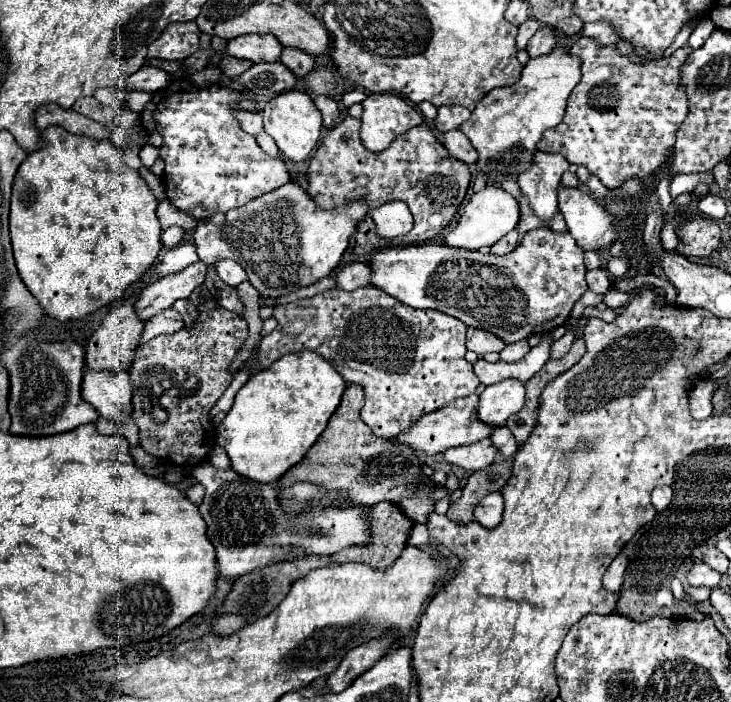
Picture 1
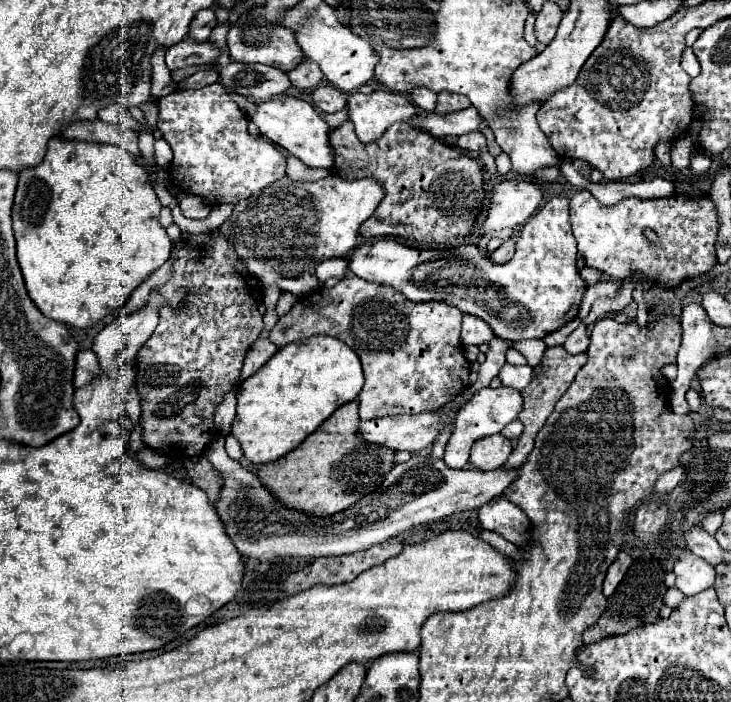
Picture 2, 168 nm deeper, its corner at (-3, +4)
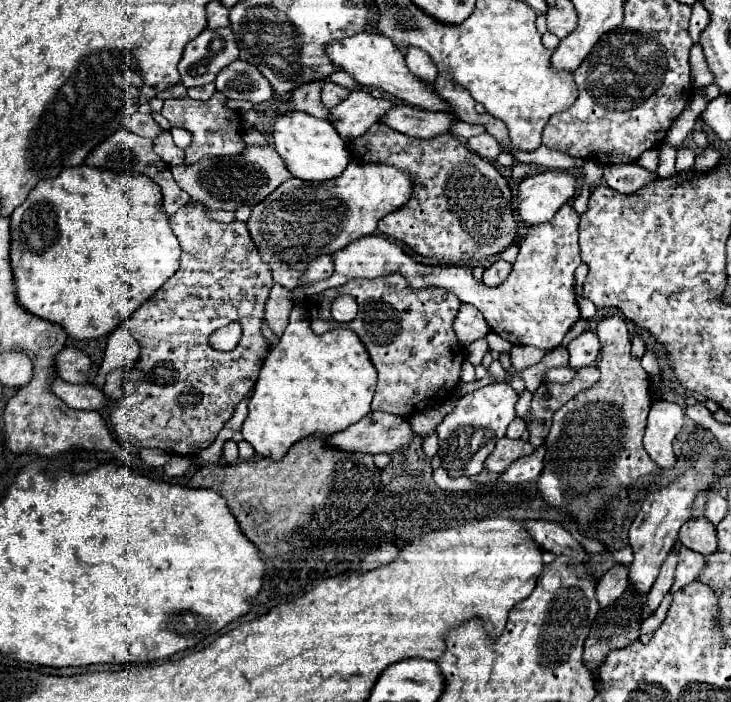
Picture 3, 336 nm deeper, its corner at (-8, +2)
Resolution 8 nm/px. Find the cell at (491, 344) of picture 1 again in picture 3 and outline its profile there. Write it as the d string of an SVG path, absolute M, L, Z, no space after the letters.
M461 304L459 312L455 314L453 330L463 346L469 346L473 340L485 338L489 334L483 314L475 306L467 306L467 304Z

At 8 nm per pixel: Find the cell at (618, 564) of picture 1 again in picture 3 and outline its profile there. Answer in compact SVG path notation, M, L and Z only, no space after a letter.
M617 564L615 568L611 568L599 582L597 582L597 602L601 608L611 606L625 590L627 590L627 566L625 564Z

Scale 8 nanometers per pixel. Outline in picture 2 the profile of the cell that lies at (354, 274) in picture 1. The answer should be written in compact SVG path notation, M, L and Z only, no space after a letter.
M332 258L332 260L326 260L326 262L318 264L316 276L326 288L332 288L338 282L342 282L346 272L348 272L348 260L346 258Z

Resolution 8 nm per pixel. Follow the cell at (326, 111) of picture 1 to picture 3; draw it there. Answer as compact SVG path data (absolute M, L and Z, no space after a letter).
M325 82L323 88L321 88L321 102L323 102L327 108L333 108L335 104L343 102L347 94L349 94L347 88L343 88L343 86L339 86L339 84L333 84L333 82Z

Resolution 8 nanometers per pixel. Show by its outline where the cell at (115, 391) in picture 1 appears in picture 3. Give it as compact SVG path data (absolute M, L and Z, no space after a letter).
M67 346L55 356L55 376L61 376L65 382L81 384L87 380L91 360L85 352Z

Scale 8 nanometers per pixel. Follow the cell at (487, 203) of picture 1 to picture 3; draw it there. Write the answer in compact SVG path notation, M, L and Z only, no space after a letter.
M545 170L523 178L519 184L519 218L527 224L543 224L567 204L577 190L577 178L569 172Z

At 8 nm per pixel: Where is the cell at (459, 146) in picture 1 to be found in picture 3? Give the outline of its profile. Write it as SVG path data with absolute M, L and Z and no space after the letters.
M487 132L479 134L479 136L471 136L467 140L467 146L469 146L469 150L473 150L475 154L479 154L481 158L485 158L489 162L493 162L497 158L497 154L501 152L497 140L491 134L487 134Z

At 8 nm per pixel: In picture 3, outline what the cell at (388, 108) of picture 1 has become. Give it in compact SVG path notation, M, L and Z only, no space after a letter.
M353 90L341 104L329 110L329 122L345 142L351 142L377 124L379 116L391 106L389 100L373 98L363 90Z

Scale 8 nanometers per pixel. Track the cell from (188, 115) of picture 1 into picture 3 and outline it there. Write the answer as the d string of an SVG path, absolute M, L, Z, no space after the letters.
M215 92L211 100L207 102L197 102L191 98L181 98L181 100L165 100L165 106L161 114L171 122L171 126L183 128L191 132L193 140L185 150L185 162L195 162L203 156L235 156L243 152L245 142L243 142L243 130L241 130L241 114L235 110L229 110L225 106L227 96L221 92Z

